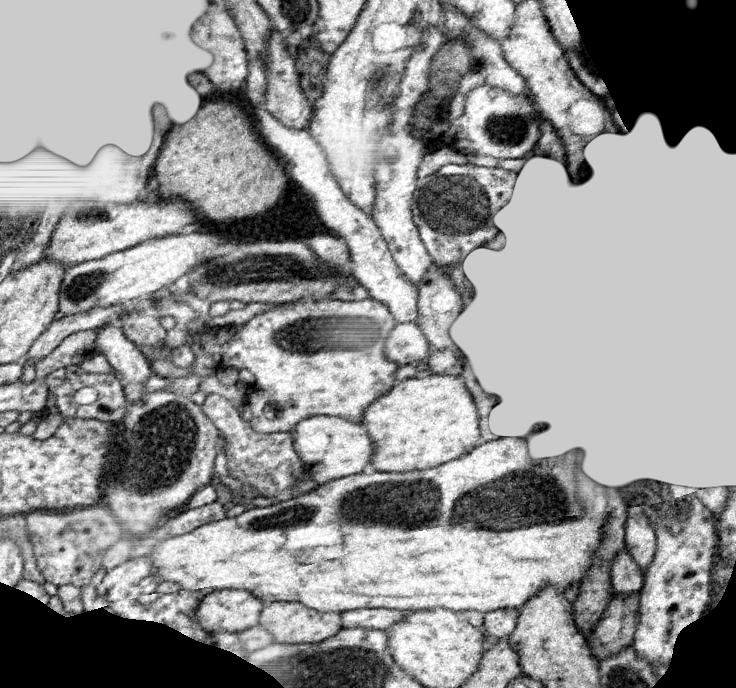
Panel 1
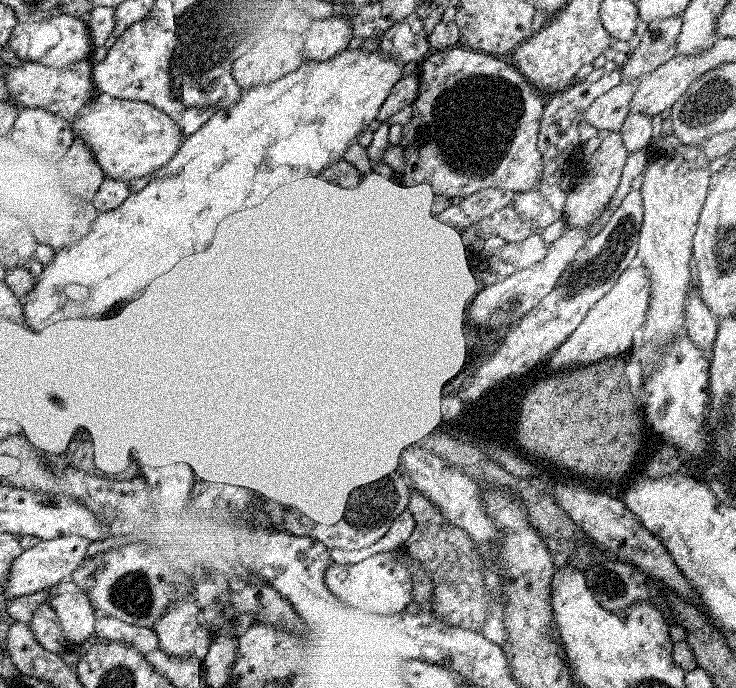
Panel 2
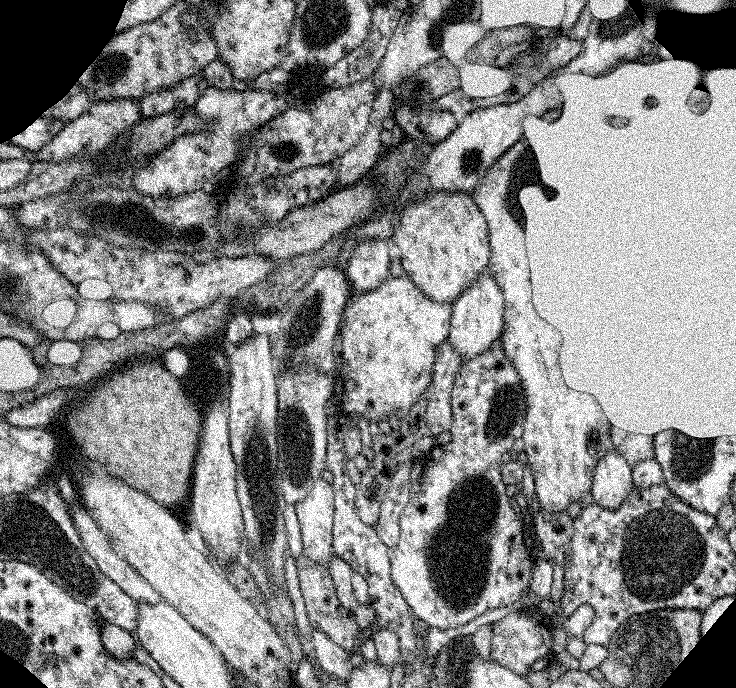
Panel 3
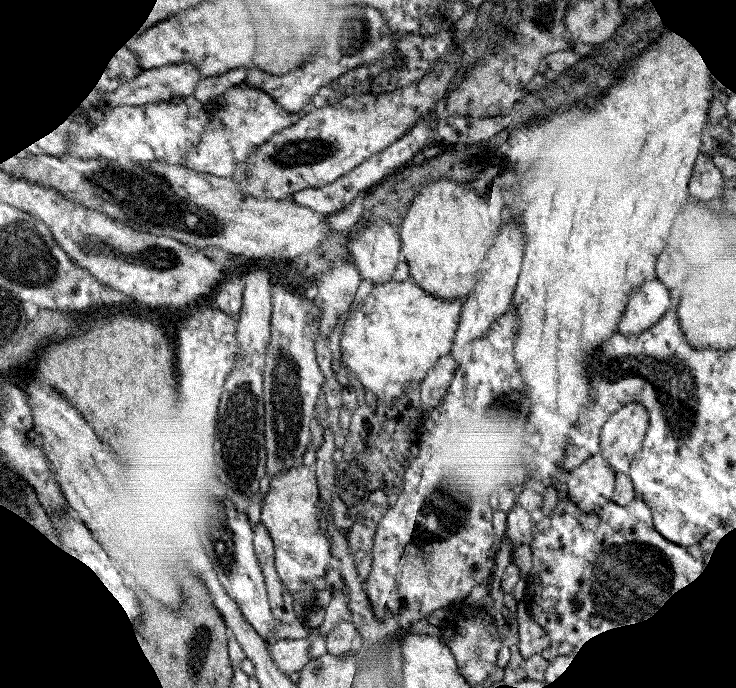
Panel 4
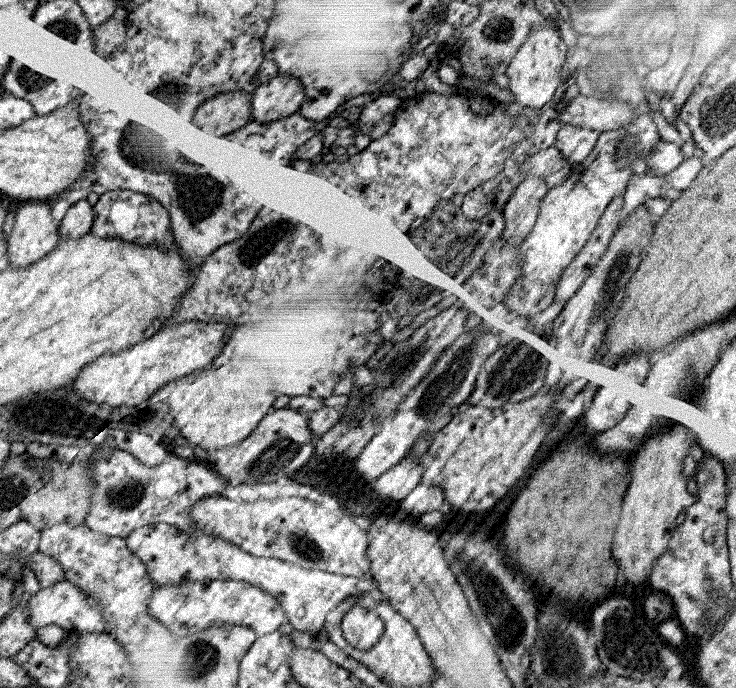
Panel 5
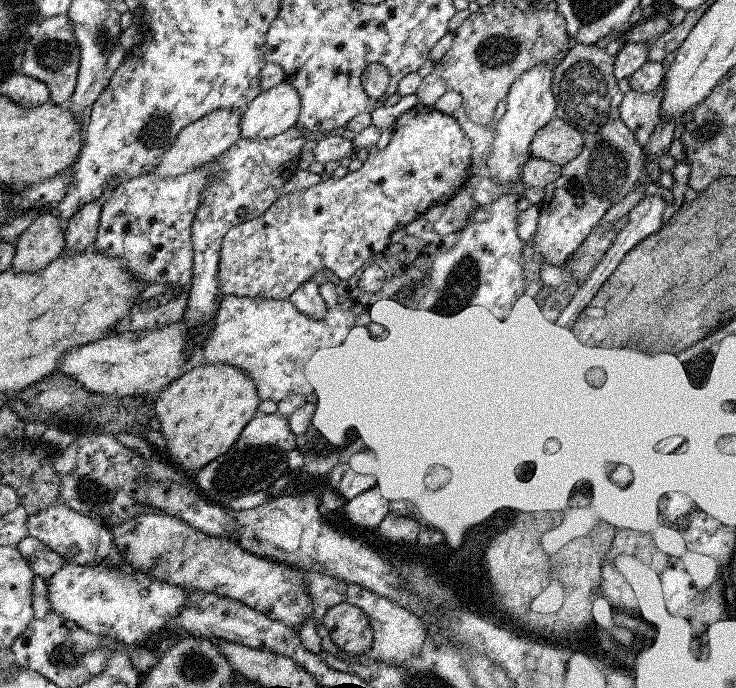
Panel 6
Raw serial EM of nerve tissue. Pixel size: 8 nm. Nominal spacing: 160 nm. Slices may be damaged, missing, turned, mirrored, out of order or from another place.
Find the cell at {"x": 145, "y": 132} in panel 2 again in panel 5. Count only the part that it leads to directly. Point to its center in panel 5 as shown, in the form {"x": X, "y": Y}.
{"x": 34, "y": 161}

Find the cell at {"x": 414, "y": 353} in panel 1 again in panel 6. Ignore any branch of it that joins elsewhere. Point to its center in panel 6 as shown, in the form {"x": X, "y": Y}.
{"x": 253, "y": 465}

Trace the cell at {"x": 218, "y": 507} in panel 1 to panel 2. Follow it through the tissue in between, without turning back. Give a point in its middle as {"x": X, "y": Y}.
{"x": 406, "y": 90}

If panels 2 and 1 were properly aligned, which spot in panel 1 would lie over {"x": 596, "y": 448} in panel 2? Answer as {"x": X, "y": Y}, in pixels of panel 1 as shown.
{"x": 233, "y": 120}

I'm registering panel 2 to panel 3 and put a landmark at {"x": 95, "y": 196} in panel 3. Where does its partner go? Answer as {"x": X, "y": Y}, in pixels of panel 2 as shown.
{"x": 431, "y": 633}

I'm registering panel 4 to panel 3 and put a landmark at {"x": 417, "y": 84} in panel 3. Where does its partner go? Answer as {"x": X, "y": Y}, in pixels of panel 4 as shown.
{"x": 452, "y": 106}

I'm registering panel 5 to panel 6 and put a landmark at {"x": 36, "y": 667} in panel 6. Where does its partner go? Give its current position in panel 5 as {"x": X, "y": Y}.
{"x": 38, "y": 676}

